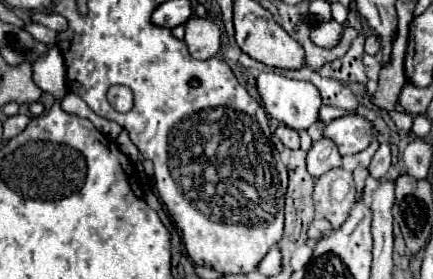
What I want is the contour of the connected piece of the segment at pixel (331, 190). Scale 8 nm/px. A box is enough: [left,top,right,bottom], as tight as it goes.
[313,169,357,229]

